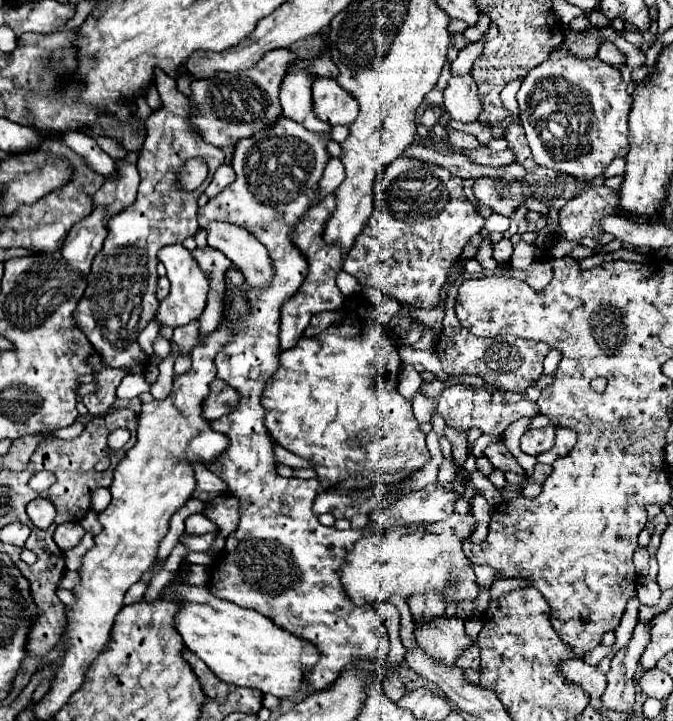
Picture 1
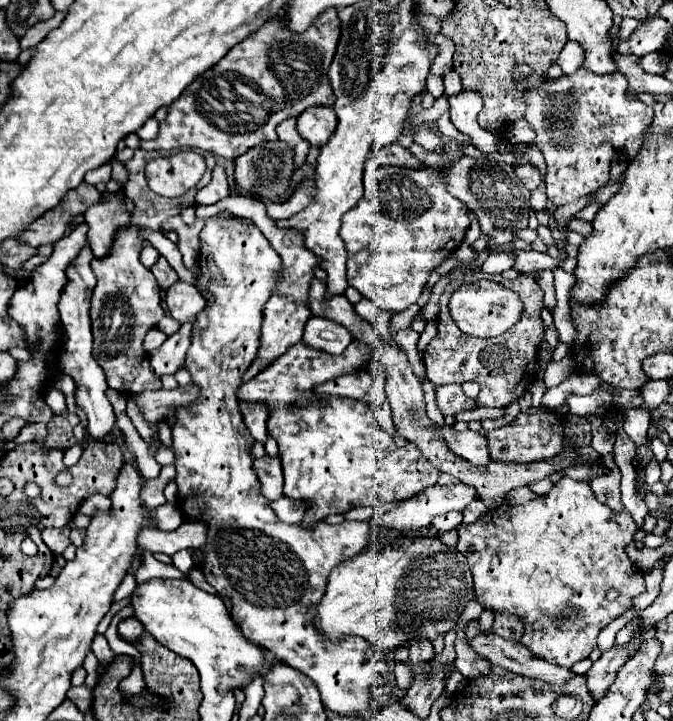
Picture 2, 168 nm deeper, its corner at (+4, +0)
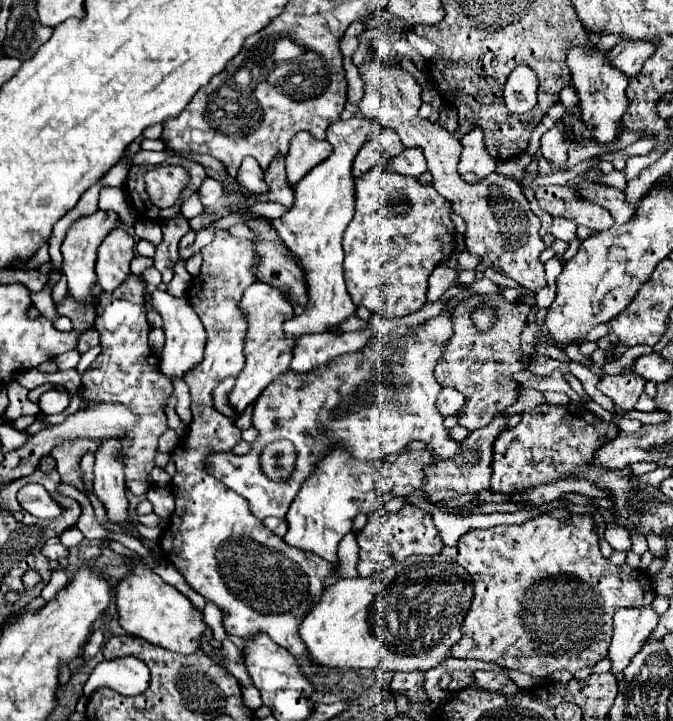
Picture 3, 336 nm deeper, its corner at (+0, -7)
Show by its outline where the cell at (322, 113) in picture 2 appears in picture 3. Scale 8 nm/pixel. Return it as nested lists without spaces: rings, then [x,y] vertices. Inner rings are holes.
[[[299,132],[297,136],[293,136],[289,152],[285,156],[289,184],[297,184],[311,168],[323,162],[329,154],[331,154],[331,144],[327,140],[317,140],[307,132]]]

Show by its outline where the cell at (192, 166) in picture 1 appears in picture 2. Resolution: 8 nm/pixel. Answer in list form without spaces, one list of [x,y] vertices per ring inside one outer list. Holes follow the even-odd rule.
[[[181,151],[169,157],[153,159],[145,167],[149,187],[165,197],[181,197],[203,177],[207,165],[195,151]]]

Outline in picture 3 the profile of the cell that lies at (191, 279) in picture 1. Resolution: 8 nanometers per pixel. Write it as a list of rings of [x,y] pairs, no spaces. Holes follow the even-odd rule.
[[[155,290],[151,294],[151,306],[161,314],[163,318],[163,330],[165,330],[165,348],[159,354],[159,370],[163,376],[167,376],[169,380],[179,378],[183,380],[185,372],[193,370],[201,360],[203,360],[203,350],[205,350],[205,328],[199,320],[199,316],[195,314],[195,310],[191,308],[189,300],[183,298],[173,298],[167,292]]]

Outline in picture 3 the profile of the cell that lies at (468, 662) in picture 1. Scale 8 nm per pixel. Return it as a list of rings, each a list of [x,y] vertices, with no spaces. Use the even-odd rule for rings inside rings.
[[[475,672],[475,684],[489,692],[501,692],[501,694],[517,694],[523,688],[519,688],[509,676],[495,674],[495,672]]]

